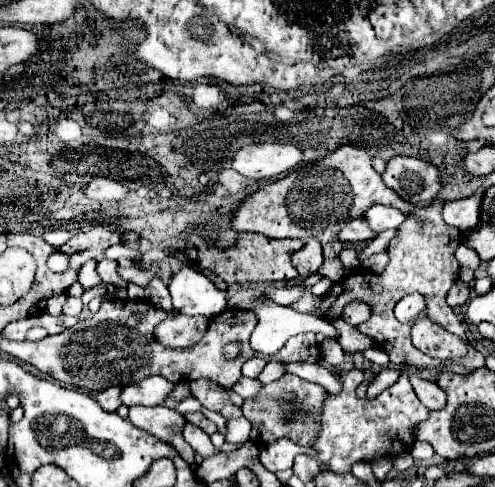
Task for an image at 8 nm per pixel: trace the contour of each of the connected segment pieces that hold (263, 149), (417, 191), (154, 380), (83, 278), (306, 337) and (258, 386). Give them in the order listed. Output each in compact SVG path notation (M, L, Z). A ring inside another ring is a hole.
M247 144L231 160L233 170L253 180L285 176L301 162L301 150L291 144Z
M393 156L387 162L383 182L411 204L429 204L441 188L439 170L433 164L407 156Z
M149 376L139 382L127 384L121 388L121 400L125 406L157 406L163 404L173 384L161 376Z
M87 262L87 266L85 266L85 268L81 268L79 282L81 282L81 286L83 286L85 290L91 290L91 288L95 286L95 282L101 282L101 280L99 280L99 276L93 276L93 274L97 274L95 266L97 266L97 262Z
M297 334L287 340L287 344L272 356L265 357L266 361L279 362L319 362L321 352L315 342L315 334Z
M241 378L239 382L237 382L237 386L233 386L233 390L243 398L243 400L247 400L247 398L251 398L251 396L257 396L261 390L263 390L263 384L259 382L259 380L251 380L251 378Z

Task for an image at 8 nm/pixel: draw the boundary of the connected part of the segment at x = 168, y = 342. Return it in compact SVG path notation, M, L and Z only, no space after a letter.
M175 314L169 322L159 323L154 329L154 340L167 348L181 348L197 344L209 326L205 316L183 316Z

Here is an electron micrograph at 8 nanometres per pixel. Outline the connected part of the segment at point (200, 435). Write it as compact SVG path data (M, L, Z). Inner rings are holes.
M185 424L185 430L183 430L183 438L193 446L193 450L197 452L197 454L201 454L203 458L207 458L207 456L211 456L213 452L215 452L215 446L211 444L211 440L209 440L209 436L199 428L199 426L195 426L195 424Z

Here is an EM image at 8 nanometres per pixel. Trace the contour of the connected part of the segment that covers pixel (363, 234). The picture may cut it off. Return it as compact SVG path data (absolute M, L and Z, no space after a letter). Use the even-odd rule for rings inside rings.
M365 216L355 218L353 222L349 222L343 230L341 230L341 242L365 242L365 240L373 240L377 234L371 230L369 222L365 220Z

